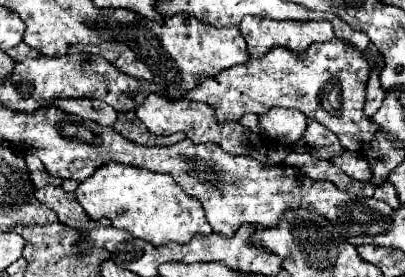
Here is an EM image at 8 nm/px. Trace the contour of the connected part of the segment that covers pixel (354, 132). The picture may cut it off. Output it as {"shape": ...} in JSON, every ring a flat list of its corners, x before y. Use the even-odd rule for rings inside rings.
{"shape":[[333,38,323,44,311,44,303,54,291,52,289,48,271,48,269,54,259,60,251,58,245,64,223,70,215,78,205,78,197,88,187,92,187,98,209,104,219,122,239,120,247,112,263,114,271,106,295,108,307,118,327,126,339,138,343,148,363,152,377,130,361,110,371,70,373,64,365,52,359,52,345,40]]}

